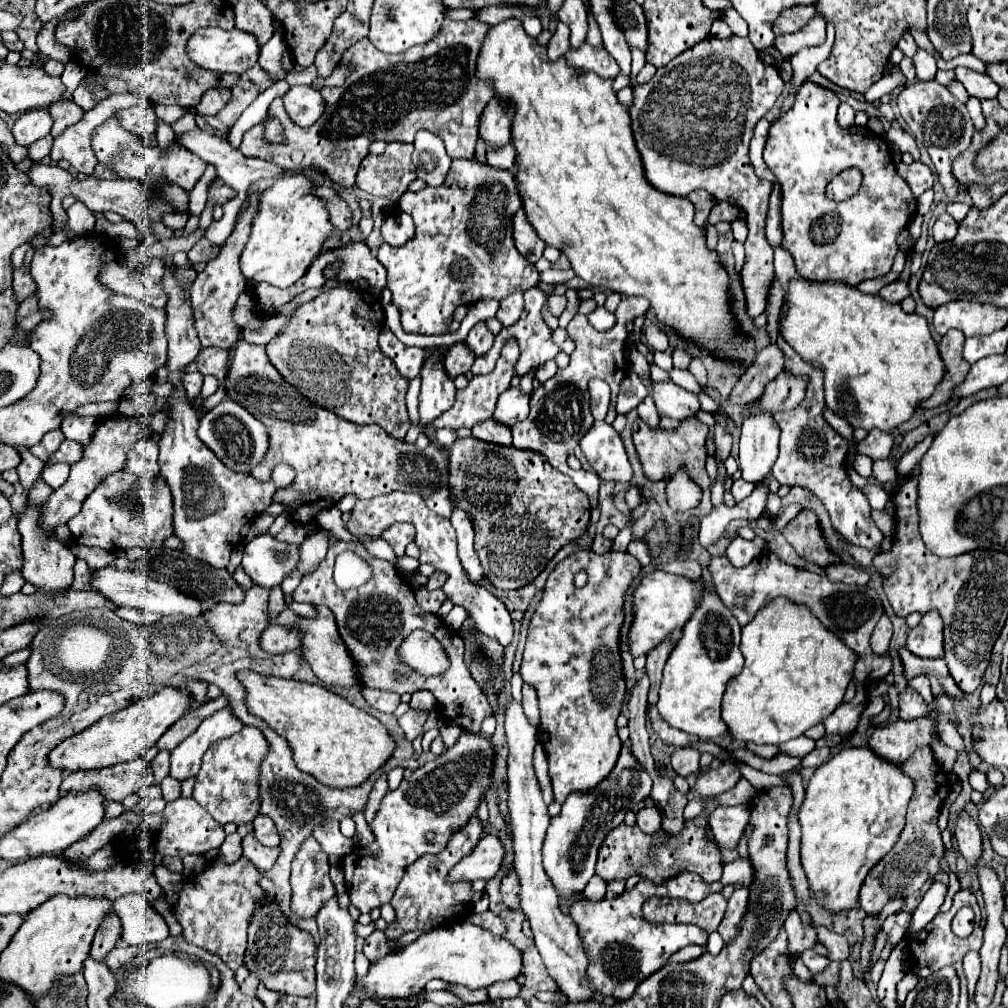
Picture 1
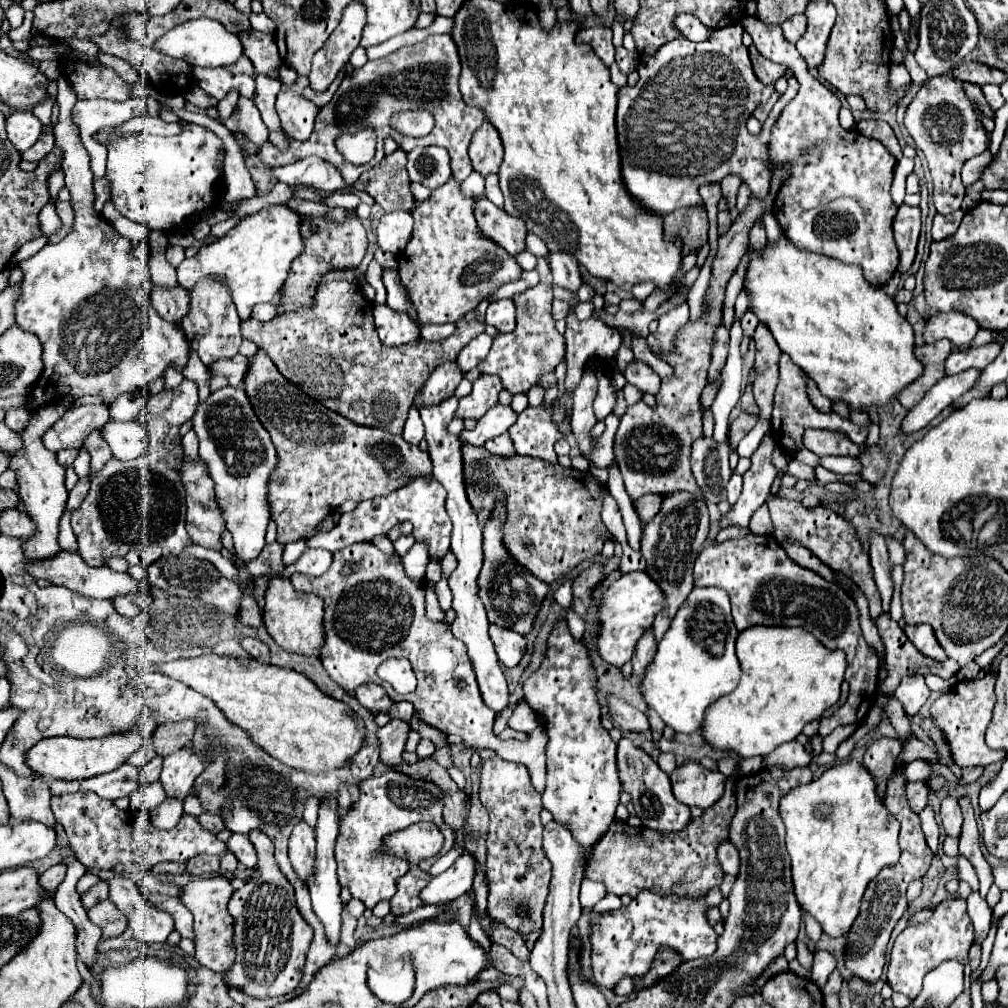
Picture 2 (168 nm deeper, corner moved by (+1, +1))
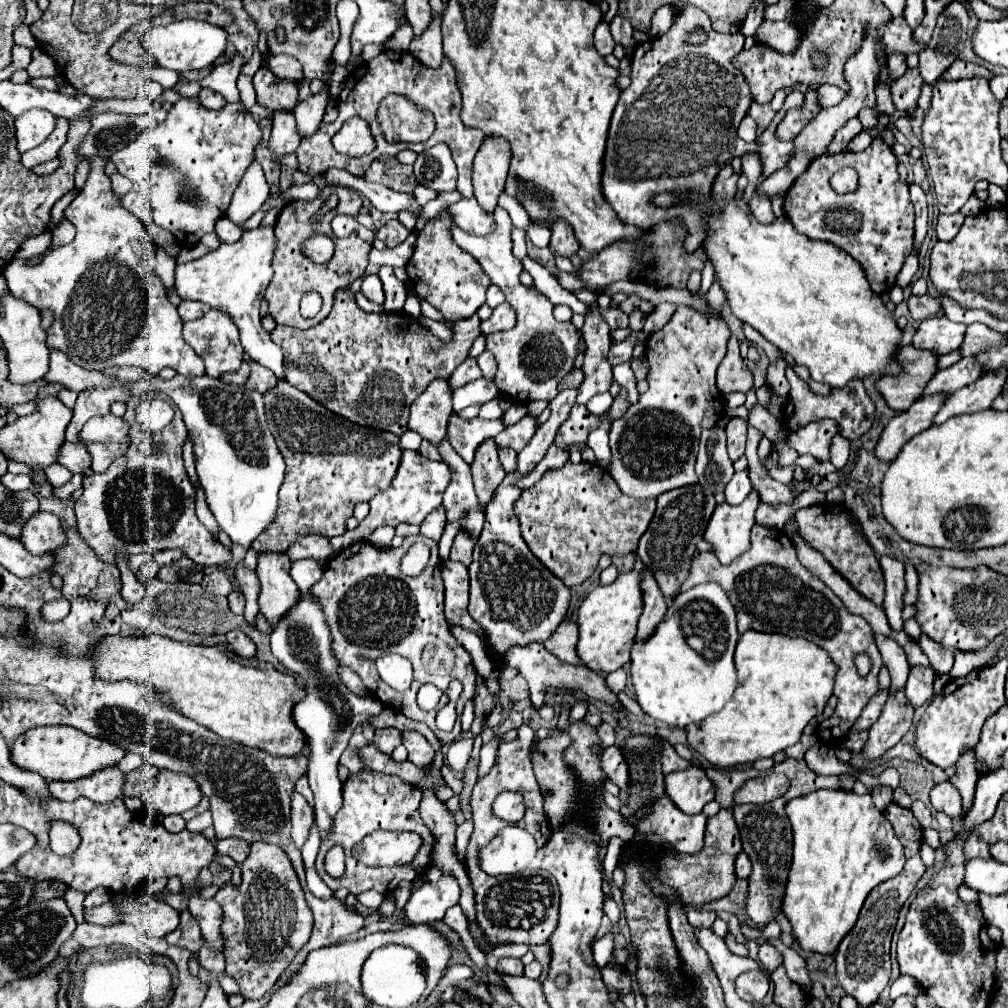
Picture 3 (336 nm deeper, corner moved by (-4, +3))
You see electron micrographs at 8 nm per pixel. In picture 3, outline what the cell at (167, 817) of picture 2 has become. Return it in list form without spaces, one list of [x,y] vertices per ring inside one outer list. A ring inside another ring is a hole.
[[[177,814],[177,816],[165,816],[163,818],[163,828],[167,830],[167,832],[173,832],[173,834],[177,834],[177,832],[181,832],[183,828],[185,828],[185,820]]]

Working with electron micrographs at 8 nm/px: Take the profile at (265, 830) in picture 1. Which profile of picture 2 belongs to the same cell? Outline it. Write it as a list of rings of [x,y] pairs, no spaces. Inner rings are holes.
[[[252,830],[248,838],[258,852],[258,866],[246,886],[236,890],[228,902],[228,910],[234,916],[236,962],[224,974],[224,980],[226,984],[230,980],[230,986],[238,986],[252,998],[274,998],[298,988],[302,966],[306,964],[306,950],[312,942],[312,930],[296,908],[292,884],[274,862],[272,840],[260,830]]]

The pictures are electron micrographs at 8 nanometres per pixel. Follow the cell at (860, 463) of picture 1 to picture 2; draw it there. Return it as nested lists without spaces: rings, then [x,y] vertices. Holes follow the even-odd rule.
[[[824,456],[820,462],[826,470],[836,474],[860,474],[862,462],[852,456]]]

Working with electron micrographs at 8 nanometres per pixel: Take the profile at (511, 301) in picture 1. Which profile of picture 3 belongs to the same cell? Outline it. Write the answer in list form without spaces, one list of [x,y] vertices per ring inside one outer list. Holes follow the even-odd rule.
[[[503,302],[501,306],[497,306],[493,310],[493,316],[485,322],[481,322],[481,334],[491,334],[491,332],[499,332],[499,330],[511,330],[515,326],[515,310]]]

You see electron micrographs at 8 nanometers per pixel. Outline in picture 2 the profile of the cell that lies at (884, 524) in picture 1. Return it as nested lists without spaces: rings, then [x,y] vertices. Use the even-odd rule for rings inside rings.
[[[885,536],[888,548],[889,558],[893,565],[903,565],[905,561],[905,550],[902,544],[898,543],[894,538]]]

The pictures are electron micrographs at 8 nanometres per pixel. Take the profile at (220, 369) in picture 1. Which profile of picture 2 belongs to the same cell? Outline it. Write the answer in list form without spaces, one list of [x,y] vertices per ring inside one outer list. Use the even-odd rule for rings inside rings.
[[[236,354],[234,358],[220,358],[218,362],[214,362],[214,366],[208,366],[210,376],[228,378],[230,386],[240,386],[246,370],[248,370],[248,358],[242,354]]]

